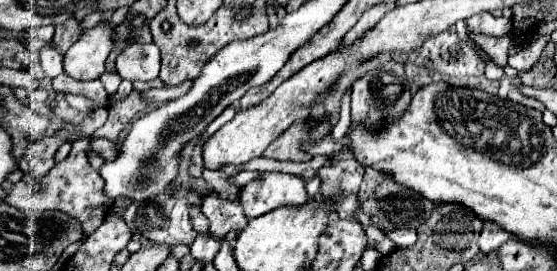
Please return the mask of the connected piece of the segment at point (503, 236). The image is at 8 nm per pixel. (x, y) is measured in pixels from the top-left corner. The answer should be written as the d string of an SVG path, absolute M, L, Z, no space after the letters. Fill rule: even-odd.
M485 223L483 225L483 231L479 235L479 247L481 247L483 253L489 253L489 251L497 249L499 245L503 245L507 239L511 239L509 233L505 233L503 229L493 227L491 223Z

